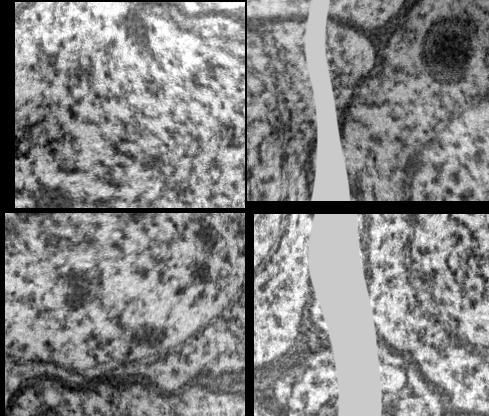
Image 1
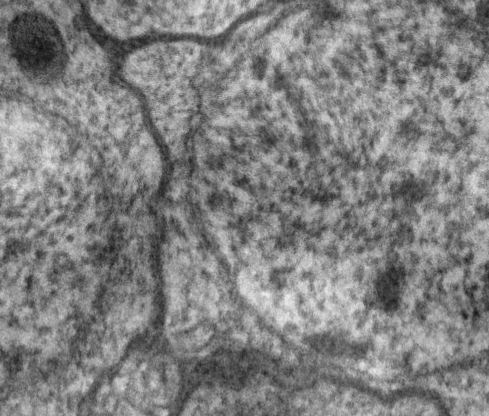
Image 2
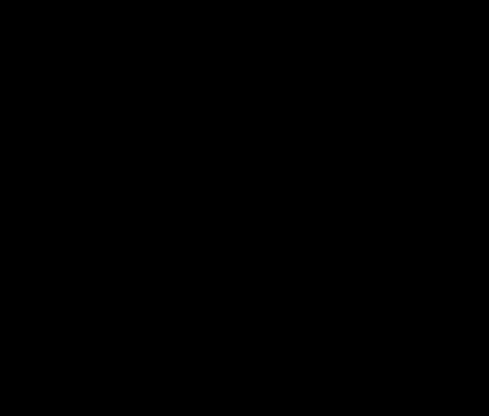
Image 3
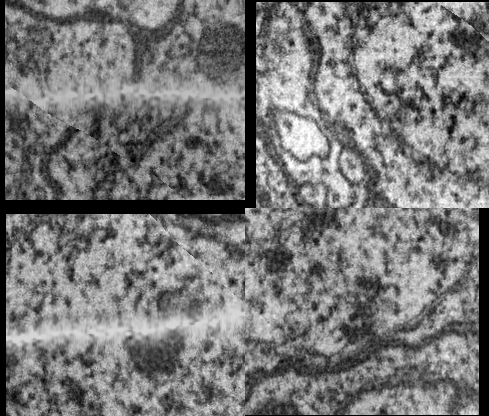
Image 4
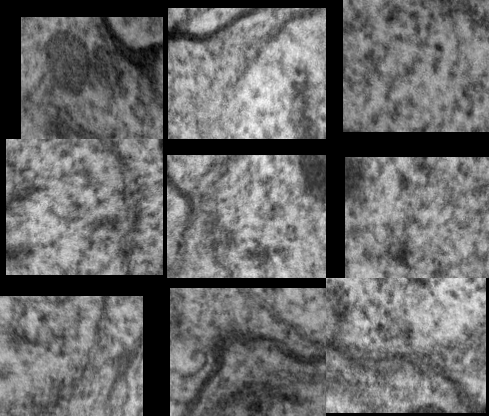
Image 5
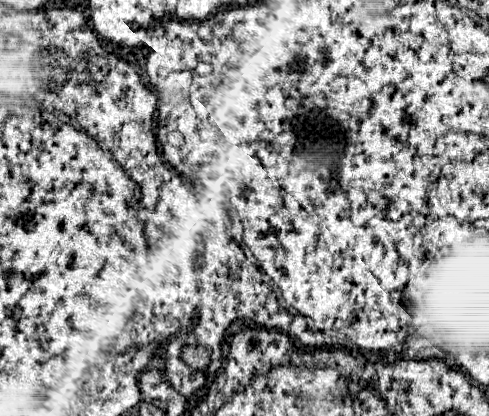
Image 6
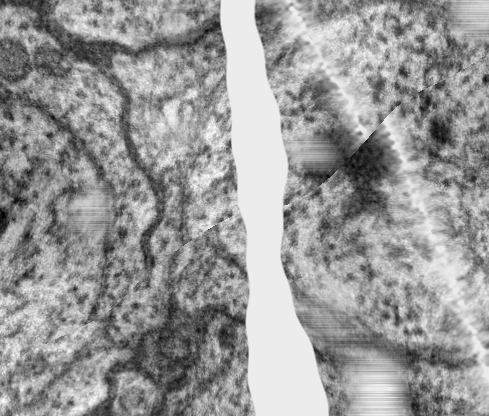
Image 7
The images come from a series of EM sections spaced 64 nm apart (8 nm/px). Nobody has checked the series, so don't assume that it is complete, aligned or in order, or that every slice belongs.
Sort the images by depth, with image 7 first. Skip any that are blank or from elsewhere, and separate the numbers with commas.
7, 6, 5, 4, 2, 1

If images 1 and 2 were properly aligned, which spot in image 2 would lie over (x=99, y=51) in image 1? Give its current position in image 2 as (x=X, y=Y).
(x=367, y=46)

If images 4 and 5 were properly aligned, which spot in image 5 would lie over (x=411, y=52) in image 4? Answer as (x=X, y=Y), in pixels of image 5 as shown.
(x=61, y=263)

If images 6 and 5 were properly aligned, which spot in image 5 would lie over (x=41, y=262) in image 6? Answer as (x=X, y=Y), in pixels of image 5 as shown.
(x=25, y=243)

